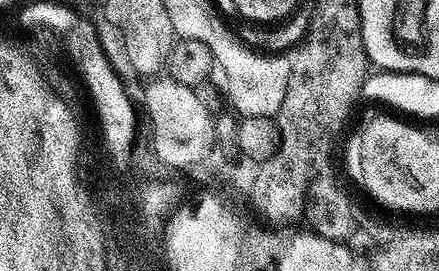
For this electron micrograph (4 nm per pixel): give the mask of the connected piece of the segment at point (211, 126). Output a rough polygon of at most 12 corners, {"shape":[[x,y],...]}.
{"shape":[[190,87],[144,89],[150,151],[198,163],[217,144],[214,115]]}

